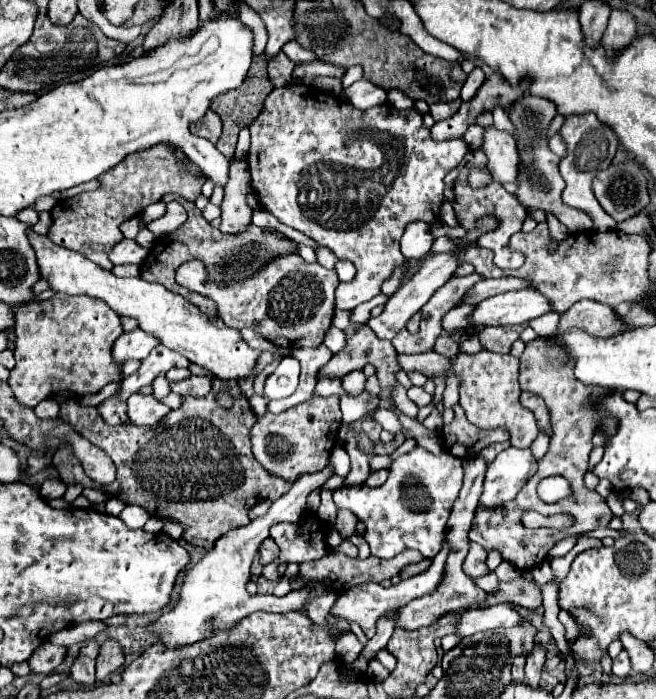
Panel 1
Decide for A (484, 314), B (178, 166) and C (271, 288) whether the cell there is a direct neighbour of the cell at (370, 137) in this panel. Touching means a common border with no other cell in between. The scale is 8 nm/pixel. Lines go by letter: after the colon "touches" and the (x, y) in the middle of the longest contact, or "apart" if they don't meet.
A: apart
B: apart
C: touches (335, 295)

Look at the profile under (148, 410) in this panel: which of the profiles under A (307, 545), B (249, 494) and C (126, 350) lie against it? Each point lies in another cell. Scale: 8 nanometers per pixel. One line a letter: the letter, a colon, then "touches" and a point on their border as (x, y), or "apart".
A: apart
B: touches (152, 425)
C: apart

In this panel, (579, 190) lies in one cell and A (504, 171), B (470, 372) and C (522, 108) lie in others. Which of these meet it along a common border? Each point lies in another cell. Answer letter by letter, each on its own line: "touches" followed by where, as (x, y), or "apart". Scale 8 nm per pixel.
A: apart
B: apart
C: touches (567, 204)

